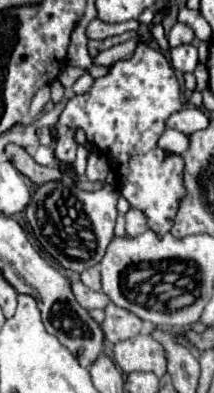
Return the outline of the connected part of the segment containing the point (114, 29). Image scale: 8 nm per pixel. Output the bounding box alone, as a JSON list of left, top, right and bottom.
[86,17,138,39]

